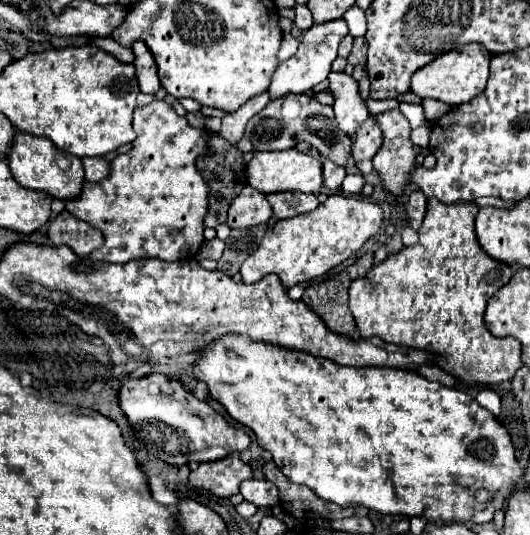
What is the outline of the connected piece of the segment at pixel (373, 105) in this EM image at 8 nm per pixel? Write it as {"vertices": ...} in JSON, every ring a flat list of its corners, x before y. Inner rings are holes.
{"vertices":[[368,98,366,100,367,108,372,115,385,112,387,110,398,108,400,102,397,98,385,99,385,100,374,100,372,98]]}

